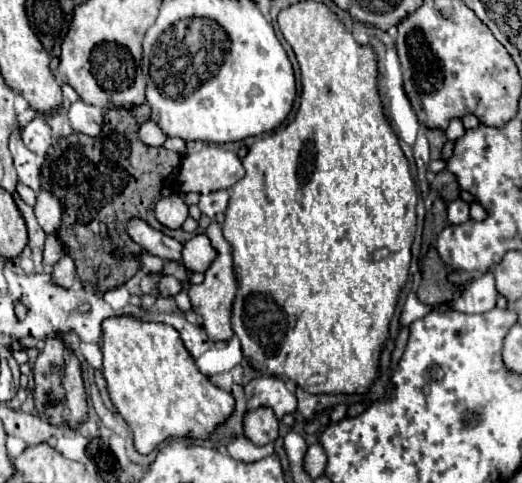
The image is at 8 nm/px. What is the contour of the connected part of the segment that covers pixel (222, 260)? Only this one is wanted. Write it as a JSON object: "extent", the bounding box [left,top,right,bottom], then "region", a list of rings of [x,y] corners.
{"extent":[188,220,236,342],"region":[[[216,220],[210,222],[206,236],[210,238],[212,248],[216,250],[216,258],[212,260],[210,268],[206,270],[206,278],[202,284],[198,286],[190,286],[188,296],[192,300],[192,308],[196,314],[200,314],[204,318],[204,328],[208,332],[208,338],[212,342],[218,340],[230,340],[232,338],[232,326],[230,326],[230,314],[232,314],[232,300],[236,294],[236,276],[234,276],[234,268],[232,268],[232,246],[228,244],[228,240],[224,240],[222,236],[222,228]]]}

